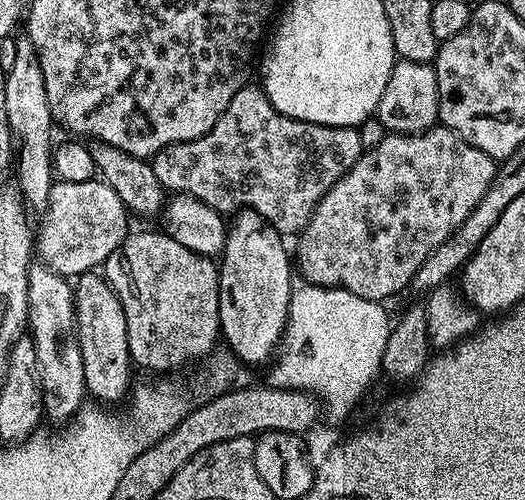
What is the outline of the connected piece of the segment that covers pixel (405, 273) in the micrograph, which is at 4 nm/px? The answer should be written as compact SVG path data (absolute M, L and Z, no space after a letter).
M435 126L426 132L418 132L414 136L387 134L380 142L380 146L363 151L361 158L352 166L352 170L348 170L348 174L344 174L344 178L340 178L340 182L336 182L332 186L332 190L318 203L318 209L315 210L308 226L302 229L297 237L297 240L299 239L298 256L296 252L297 261L299 258L302 262L302 268L310 275L307 277L310 277L311 283L327 286L341 285L360 298L386 302L389 296L396 295L401 288L409 287L410 280L416 274L416 270L420 270L424 258L428 258L428 254L432 254L432 250L436 250L436 246L443 244L472 214L472 210L476 210L476 206L480 206L480 200L484 198L484 194L488 194L488 188L492 186L495 175L495 160L488 154L484 154L484 150L469 144L463 136L456 135L450 128Z

